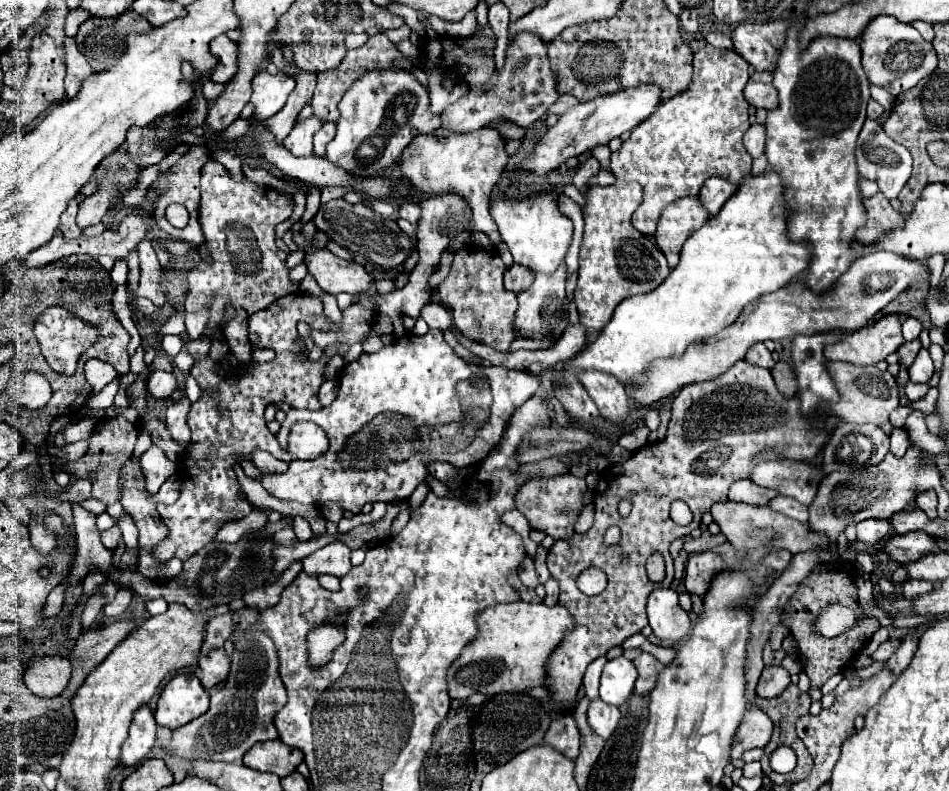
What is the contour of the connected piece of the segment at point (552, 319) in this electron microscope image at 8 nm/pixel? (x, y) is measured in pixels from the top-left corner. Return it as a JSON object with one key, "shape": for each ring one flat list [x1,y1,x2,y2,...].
{"shape":[[561,265,555,273,545,275,537,273,535,281,529,289,517,295,519,307,515,313,515,327,519,339,543,339,549,337,551,341,557,341,555,331,545,331,543,327,567,327,569,325,569,301,565,295,565,265]]}

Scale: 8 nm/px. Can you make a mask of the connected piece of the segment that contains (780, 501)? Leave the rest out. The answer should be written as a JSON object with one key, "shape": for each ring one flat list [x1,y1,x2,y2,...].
{"shape":[[779,495,779,497,773,497,773,499,771,499,769,507,771,507,773,511,779,511,779,513,791,517,791,519,807,521,807,507,801,505,799,501,795,501,795,499,789,499,789,497]]}

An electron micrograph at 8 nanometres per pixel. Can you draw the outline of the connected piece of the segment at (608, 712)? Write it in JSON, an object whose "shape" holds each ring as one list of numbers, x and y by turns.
{"shape":[[595,699,595,701,591,701,591,705,589,705,587,719,589,719,591,729,593,729,599,737,609,739,609,737,613,735,613,731,617,729,617,723,619,723,619,719,621,719,621,713,619,713,617,707,607,705,607,703,603,703,601,699]]}

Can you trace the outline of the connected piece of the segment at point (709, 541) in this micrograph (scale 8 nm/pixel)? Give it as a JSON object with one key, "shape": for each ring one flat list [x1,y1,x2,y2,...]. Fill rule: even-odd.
{"shape":[[703,531,703,535,691,543,685,543,685,549,687,553,701,553,701,551,709,551,717,545,721,545,725,541,725,535,719,533,719,535,711,535,709,531]]}

